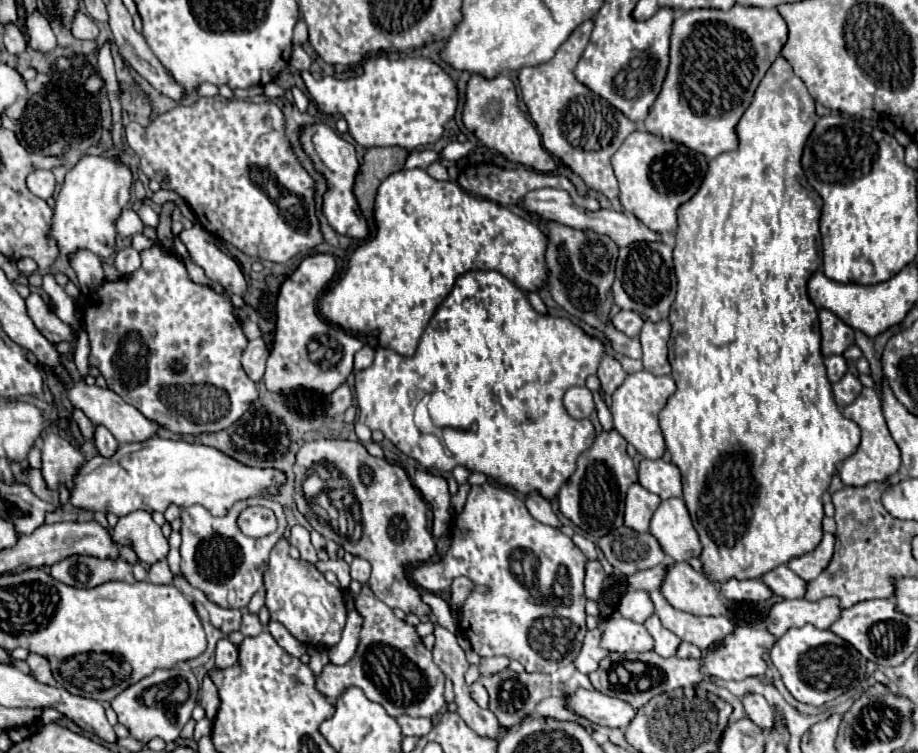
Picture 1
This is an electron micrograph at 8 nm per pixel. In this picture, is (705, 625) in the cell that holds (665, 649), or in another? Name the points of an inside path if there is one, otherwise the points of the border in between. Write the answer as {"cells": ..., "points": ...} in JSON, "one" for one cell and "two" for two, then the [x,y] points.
{"cells":"two","points":[[655,613],[662,621],[662,624],[683,641]]}

